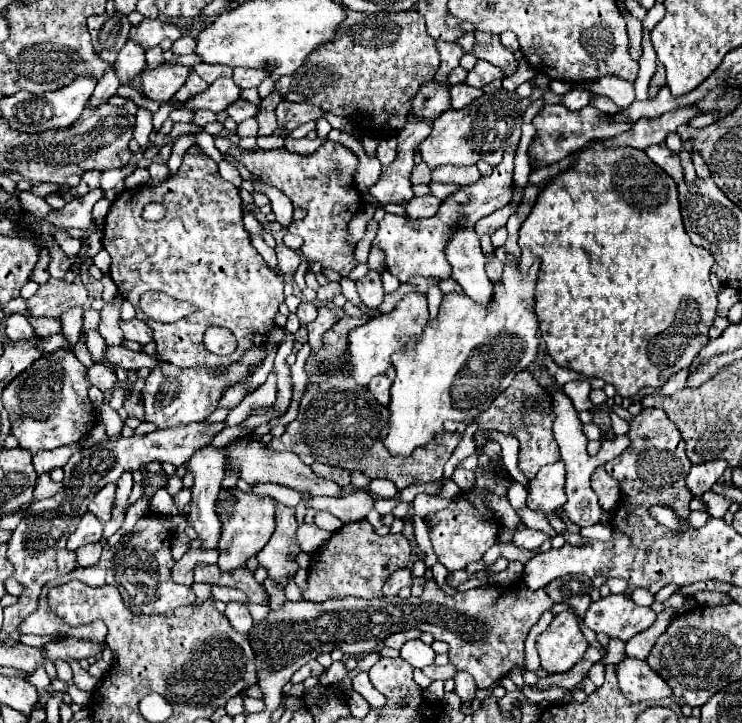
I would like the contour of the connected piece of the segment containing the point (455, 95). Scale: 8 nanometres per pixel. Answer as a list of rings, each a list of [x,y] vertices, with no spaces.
[[[464,83],[452,85],[450,87],[450,97],[452,97],[452,109],[466,109],[474,99],[482,97],[484,91],[476,87],[468,87]]]

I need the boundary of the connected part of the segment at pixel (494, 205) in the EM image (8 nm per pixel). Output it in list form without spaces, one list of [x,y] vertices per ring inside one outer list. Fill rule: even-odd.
[[[510,147],[504,153],[504,159],[494,167],[492,175],[482,177],[478,183],[460,187],[456,193],[448,195],[442,199],[438,213],[428,219],[410,219],[410,217],[400,217],[386,213],[384,219],[379,221],[377,234],[372,241],[372,246],[382,249],[386,255],[386,269],[398,277],[400,283],[408,283],[412,277],[440,277],[448,279],[452,269],[448,261],[444,259],[444,249],[452,235],[458,231],[460,225],[474,227],[478,219],[484,215],[494,213],[496,209],[506,207],[512,201],[512,175],[514,175],[514,157],[516,157],[516,147]]]

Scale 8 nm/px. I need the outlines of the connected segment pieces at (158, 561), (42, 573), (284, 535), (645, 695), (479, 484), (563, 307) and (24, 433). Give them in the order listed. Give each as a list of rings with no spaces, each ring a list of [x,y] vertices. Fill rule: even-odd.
[[[146,513],[136,525],[136,535],[130,537],[126,543],[104,545],[102,557],[98,565],[88,569],[74,569],[68,573],[66,579],[76,579],[91,587],[100,587],[104,584],[116,585],[120,595],[126,597],[126,607],[132,613],[142,615],[166,615],[182,605],[192,605],[196,601],[194,591],[186,585],[176,585],[170,581],[170,569],[174,565],[174,557],[170,553],[170,531],[158,523],[154,513]]]
[[[194,423],[194,425],[176,425],[170,429],[160,429],[152,431],[148,435],[132,435],[132,437],[122,437],[114,443],[98,443],[96,449],[82,449],[74,453],[68,463],[64,465],[64,485],[62,489],[48,499],[30,503],[26,509],[26,517],[20,521],[16,527],[12,539],[8,541],[8,559],[14,565],[14,579],[20,581],[26,589],[18,597],[18,603],[12,607],[4,609],[4,623],[2,631],[12,633],[20,625],[26,615],[30,615],[36,609],[36,599],[40,595],[40,589],[44,583],[72,571],[76,567],[76,555],[74,551],[66,549],[68,537],[76,529],[76,521],[88,511],[88,503],[92,497],[108,483],[116,483],[124,471],[140,471],[144,465],[150,461],[158,463],[172,463],[172,465],[182,465],[196,449],[204,447],[212,435],[220,433],[224,429],[222,423],[214,425],[204,425],[204,423]]]
[[[282,503],[276,505],[276,531],[266,543],[266,547],[256,555],[260,567],[266,569],[268,579],[286,587],[288,581],[298,573],[296,557],[302,553],[296,541],[298,521],[292,507]]]
[[[626,657],[618,663],[616,673],[624,697],[632,703],[658,703],[660,699],[670,697],[668,685],[664,685],[662,677],[642,659]]]
[[[490,459],[486,469],[476,467],[474,475],[476,475],[474,487],[470,487],[468,491],[462,491],[458,497],[454,497],[446,509],[440,509],[440,511],[424,517],[430,527],[432,549],[438,557],[438,561],[448,571],[458,571],[458,569],[464,569],[470,561],[480,561],[482,555],[498,541],[498,533],[502,529],[502,523],[496,519],[486,495],[506,497],[514,479],[502,467],[494,467],[494,459]]]
[[[594,141],[588,149],[582,149],[574,163],[558,173],[538,195],[536,205],[528,219],[520,227],[520,239],[518,245],[522,249],[520,259],[520,271],[526,275],[530,265],[538,259],[540,271],[538,271],[538,283],[536,283],[536,295],[534,295],[534,311],[538,317],[542,339],[548,347],[548,353],[560,367],[568,367],[580,375],[586,377],[602,377],[606,383],[612,383],[616,391],[622,397],[636,395],[642,387],[662,387],[670,375],[678,373],[680,369],[690,367],[694,357],[700,353],[700,349],[708,343],[708,329],[714,323],[716,317],[716,293],[710,285],[710,274],[714,257],[702,247],[692,245],[688,233],[682,227],[682,215],[680,215],[680,201],[678,201],[678,189],[672,177],[664,173],[654,161],[648,161],[650,157],[642,149],[632,147],[604,147],[602,141]]]
[[[58,349],[50,355],[42,355],[4,387],[2,403],[10,415],[12,435],[22,449],[36,455],[38,451],[78,443],[82,437],[90,435],[96,425],[96,411],[88,397],[84,373],[86,367],[76,363],[76,357],[68,349]]]

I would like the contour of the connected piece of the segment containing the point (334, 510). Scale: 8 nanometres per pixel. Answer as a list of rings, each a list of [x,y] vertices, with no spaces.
[[[356,489],[344,497],[312,497],[308,507],[314,507],[316,511],[328,511],[342,523],[352,523],[364,519],[374,509],[374,503],[376,499],[370,491]]]

